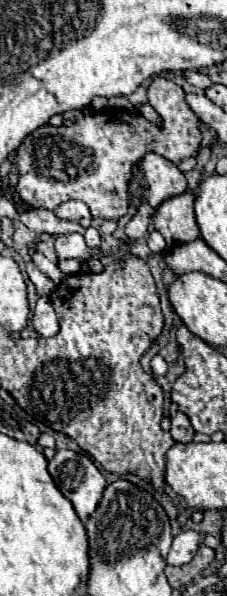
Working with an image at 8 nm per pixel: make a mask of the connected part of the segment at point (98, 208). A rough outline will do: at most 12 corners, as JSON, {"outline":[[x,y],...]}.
{"outline":[[154,77],[162,117],[86,115],[18,147],[30,207],[84,201],[94,219],[128,213],[146,153],[196,157],[202,121]]}

